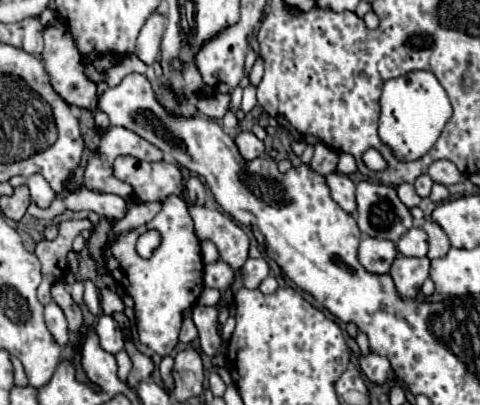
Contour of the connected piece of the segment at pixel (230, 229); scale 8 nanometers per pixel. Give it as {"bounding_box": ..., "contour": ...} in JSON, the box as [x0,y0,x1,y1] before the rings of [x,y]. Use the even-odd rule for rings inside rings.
{"bounding_box":[188,204,250,272],"contour":[[[190,204],[188,208],[196,226],[196,236],[200,240],[212,240],[218,248],[220,260],[224,260],[238,272],[248,258],[250,246],[250,240],[244,230],[220,210],[212,210],[198,204]]]}

